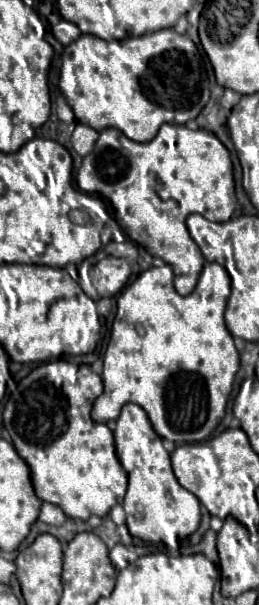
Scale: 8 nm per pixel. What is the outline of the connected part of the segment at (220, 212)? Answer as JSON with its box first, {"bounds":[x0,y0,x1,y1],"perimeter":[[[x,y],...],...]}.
{"bounds":[76,123,236,295],"perimeter":[[[166,123],[148,143],[130,141],[118,129],[104,129],[94,153],[84,157],[76,183],[86,193],[106,197],[128,237],[174,269],[174,287],[180,295],[192,293],[204,265],[204,257],[188,232],[186,217],[200,213],[208,221],[228,221],[236,209],[228,149],[214,133],[192,131],[184,125]]]}

